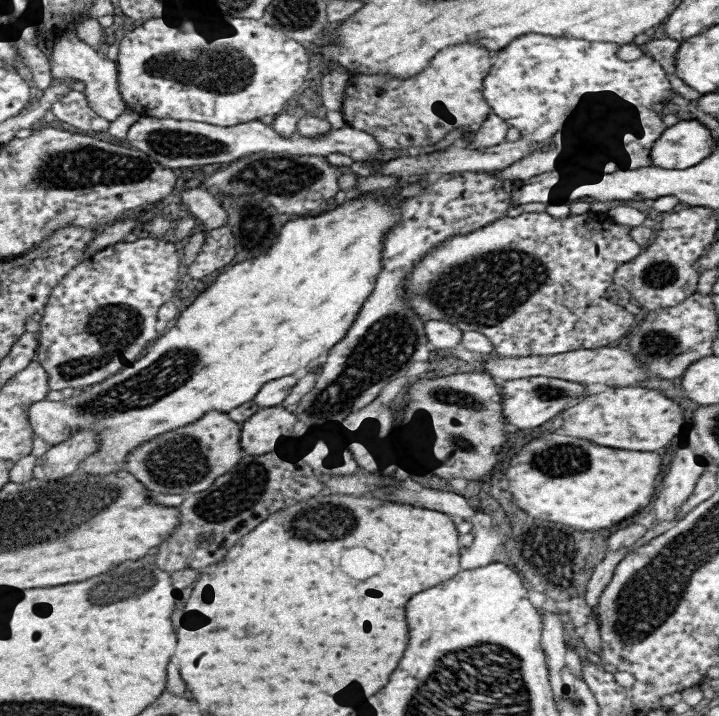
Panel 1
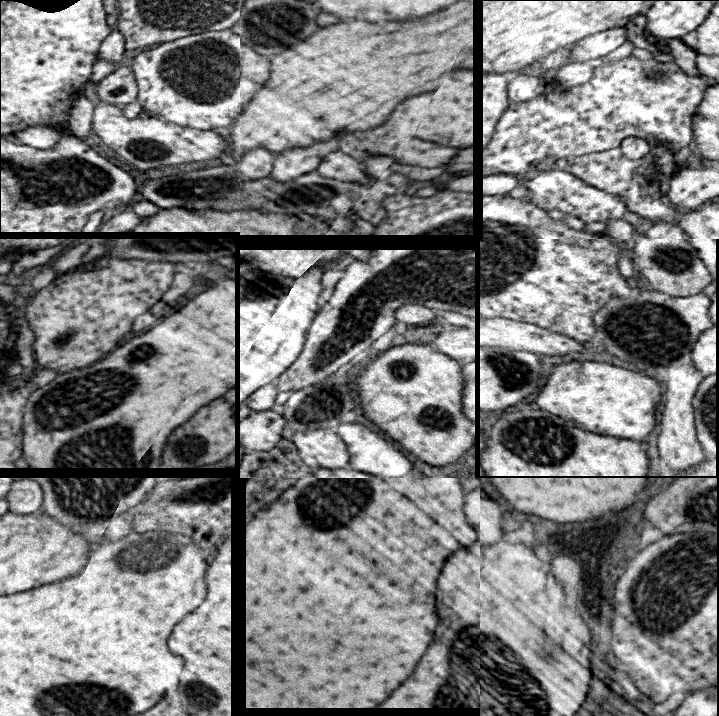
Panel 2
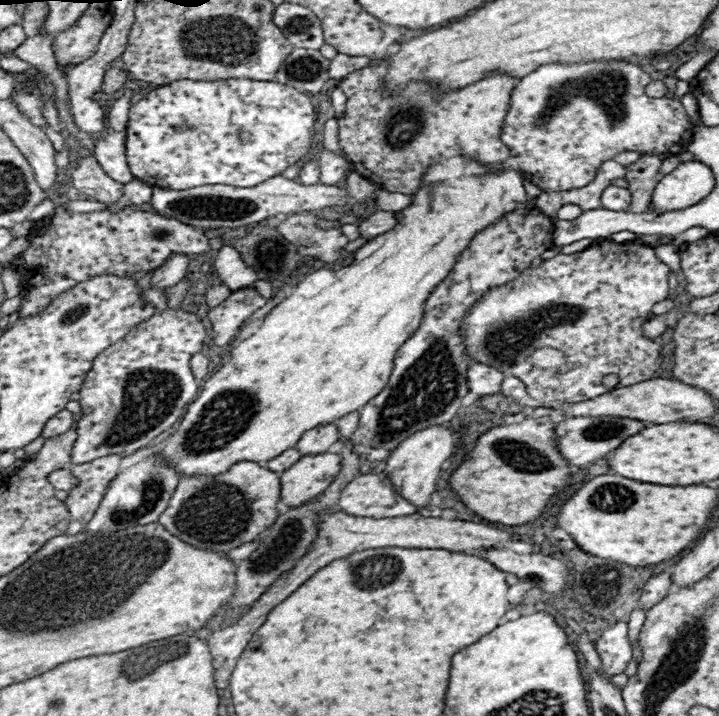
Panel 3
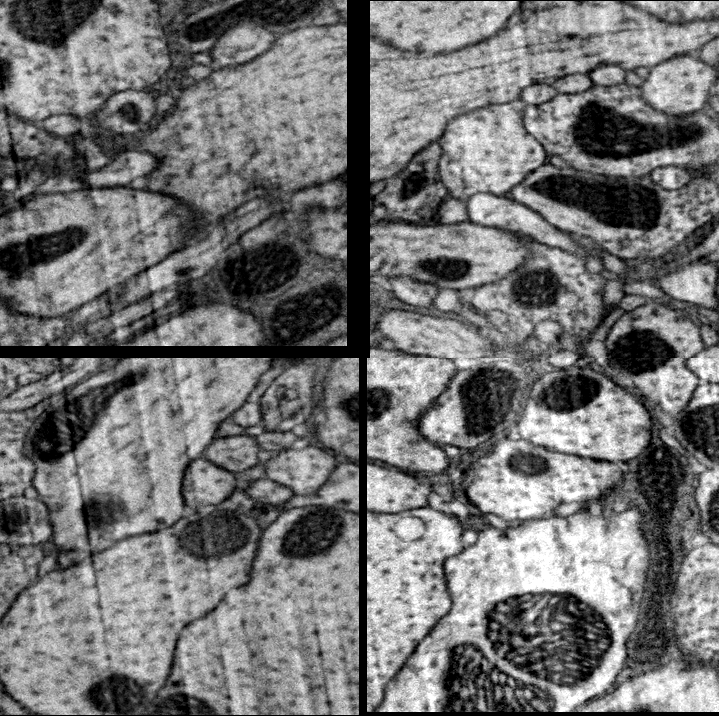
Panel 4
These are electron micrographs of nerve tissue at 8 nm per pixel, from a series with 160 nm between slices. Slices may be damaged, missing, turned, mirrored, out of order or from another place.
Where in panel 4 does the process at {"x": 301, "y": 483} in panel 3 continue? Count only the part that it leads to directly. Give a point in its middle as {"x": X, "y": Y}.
{"x": 236, "y": 453}

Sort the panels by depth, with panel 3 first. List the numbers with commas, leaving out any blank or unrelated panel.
3, 1, 2, 4

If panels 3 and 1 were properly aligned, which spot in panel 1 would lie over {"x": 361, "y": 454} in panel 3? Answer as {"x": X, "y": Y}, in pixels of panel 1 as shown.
{"x": 324, "y": 402}

